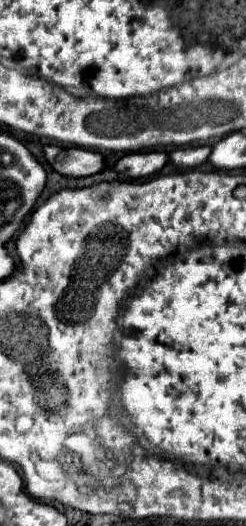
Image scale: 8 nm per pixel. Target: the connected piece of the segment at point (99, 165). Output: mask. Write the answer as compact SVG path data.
M44 147L46 161L66 177L88 177L104 169L104 155L98 151L88 151L82 147Z

